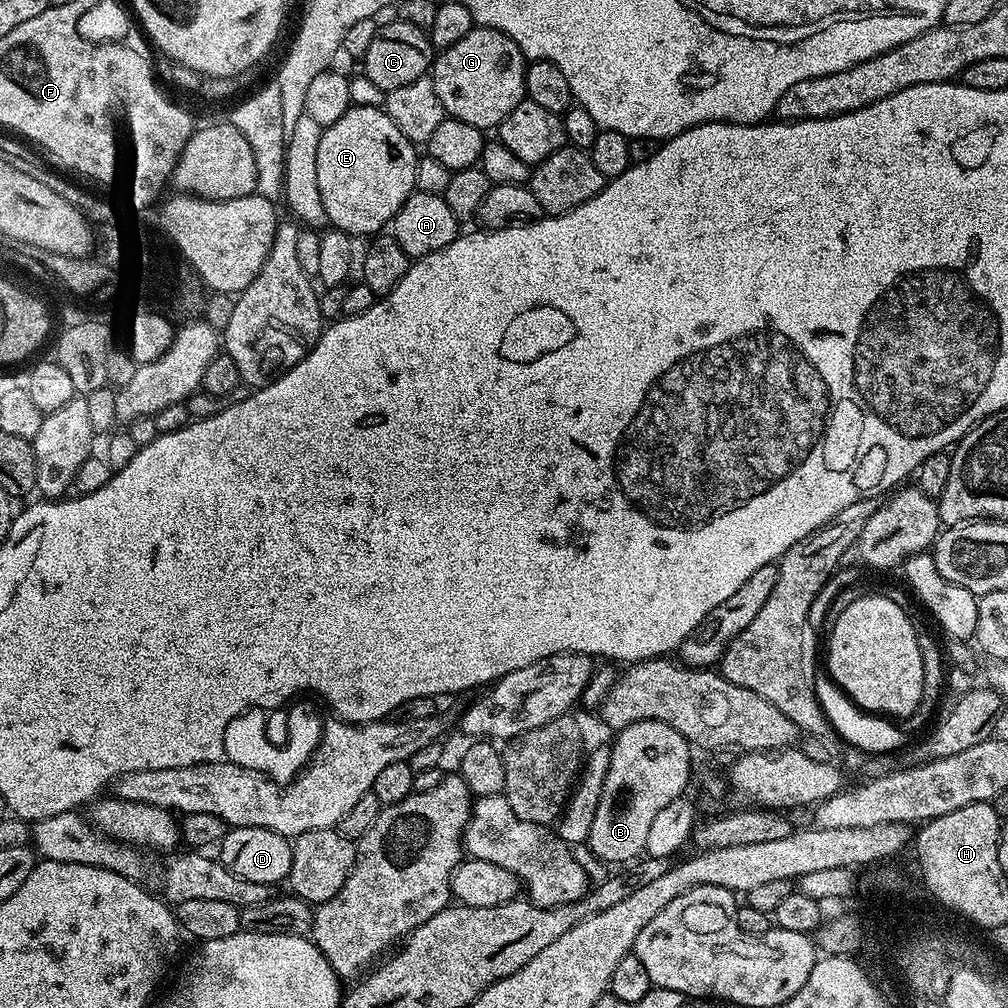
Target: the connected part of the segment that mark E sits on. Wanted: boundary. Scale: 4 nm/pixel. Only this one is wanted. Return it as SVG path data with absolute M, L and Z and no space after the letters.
M349 106L346 114L338 118L338 122L329 124L323 129L318 145L318 187L327 223L333 229L347 232L352 238L368 235L371 237L387 229L406 202L406 198L416 191L417 159L417 145L408 140L406 134L398 130L398 126L394 126L394 122L383 107Z

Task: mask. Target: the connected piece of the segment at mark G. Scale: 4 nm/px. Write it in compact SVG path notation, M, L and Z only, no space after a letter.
M474 26L466 38L443 49L433 59L430 75L438 102L453 120L461 120L481 130L495 129L526 98L522 50L506 34L493 28Z

